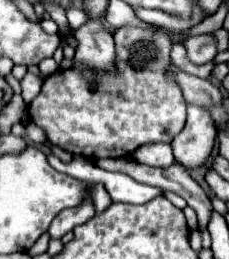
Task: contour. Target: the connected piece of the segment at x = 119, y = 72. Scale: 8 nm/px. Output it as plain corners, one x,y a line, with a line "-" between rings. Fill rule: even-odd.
122,26
114,32
116,44
116,68
114,72
94,72
86,66
58,70
44,78
40,94
28,106
28,114
34,124
44,128
48,140
62,150
84,156
84,158
126,158
138,146
148,142
172,142
172,138
186,124
186,100
182,96
180,86
166,78
166,70
172,66
170,50
172,40
166,32
158,28
138,28
138,26

